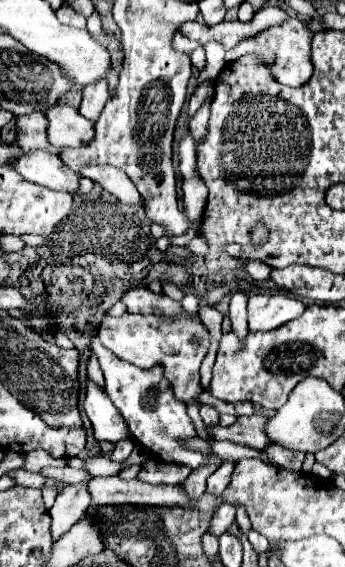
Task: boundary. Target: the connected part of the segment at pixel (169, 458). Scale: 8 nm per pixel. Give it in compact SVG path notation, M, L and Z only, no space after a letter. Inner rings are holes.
M90 328L88 336L92 340L92 350L98 356L100 368L104 372L106 392L110 394L114 406L124 416L130 434L136 438L136 442L146 446L152 452L152 456L162 462L176 462L188 468L202 468L206 464L206 456L202 456L200 452L190 452L180 444L182 438L197 437L198 433L190 416L186 414L186 404L172 396L170 384L164 378L162 368L156 366L150 370L140 370L132 364L126 364L124 360L118 360L108 348L102 346L96 328Z

